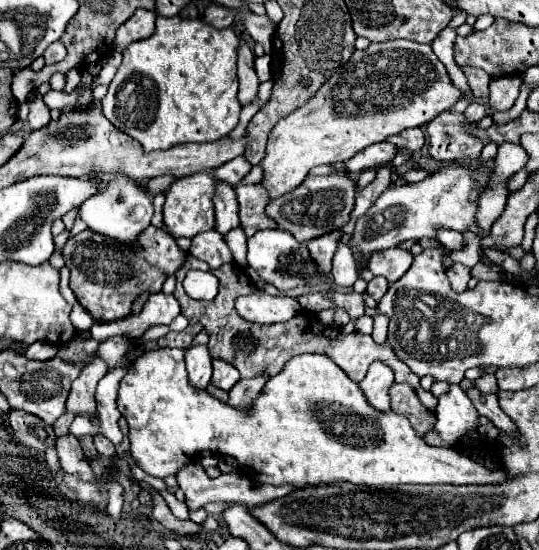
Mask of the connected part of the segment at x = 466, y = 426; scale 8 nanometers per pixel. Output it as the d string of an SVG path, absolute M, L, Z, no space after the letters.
M452 384L450 390L438 398L436 418L436 432L440 440L444 438L446 444L456 444L476 426L478 412L466 392L462 392L458 384Z

